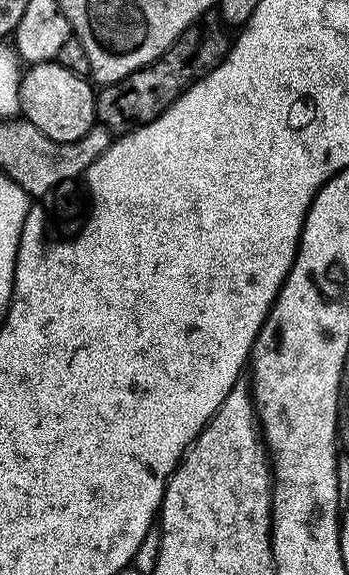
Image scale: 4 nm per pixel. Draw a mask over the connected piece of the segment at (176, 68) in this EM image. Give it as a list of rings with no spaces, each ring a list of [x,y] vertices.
[[[214,17],[197,24],[196,29],[185,31],[167,55],[163,55],[151,67],[132,73],[116,85],[102,87],[96,95],[97,122],[101,126],[103,123],[108,130],[115,131],[115,136],[118,137],[147,127],[181,99],[182,94],[189,91],[199,79],[211,75],[214,68],[228,58],[231,46],[231,32],[224,26],[221,18]]]

